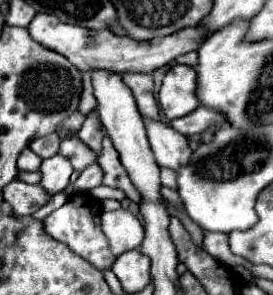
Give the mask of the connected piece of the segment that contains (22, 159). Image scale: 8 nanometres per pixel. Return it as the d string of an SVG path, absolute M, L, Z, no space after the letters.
M27 146L21 154L19 154L19 158L17 158L17 168L19 170L29 170L29 172L33 172L33 170L39 170L39 166L41 166L41 158Z

